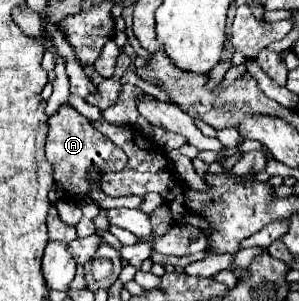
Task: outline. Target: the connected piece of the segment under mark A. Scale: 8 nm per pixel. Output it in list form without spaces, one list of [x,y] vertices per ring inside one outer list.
[[[69,104],[63,106],[57,112],[57,116],[49,118],[49,134],[47,134],[45,154],[47,154],[49,162],[53,164],[53,168],[55,168],[55,184],[59,184],[63,188],[63,192],[67,192],[65,196],[69,200],[89,192],[89,184],[87,184],[87,178],[85,178],[89,166],[97,164],[105,174],[105,172],[119,172],[127,164],[125,152],[119,146],[115,146],[107,136],[97,132],[91,126],[91,122],[85,116],[81,116]]]

